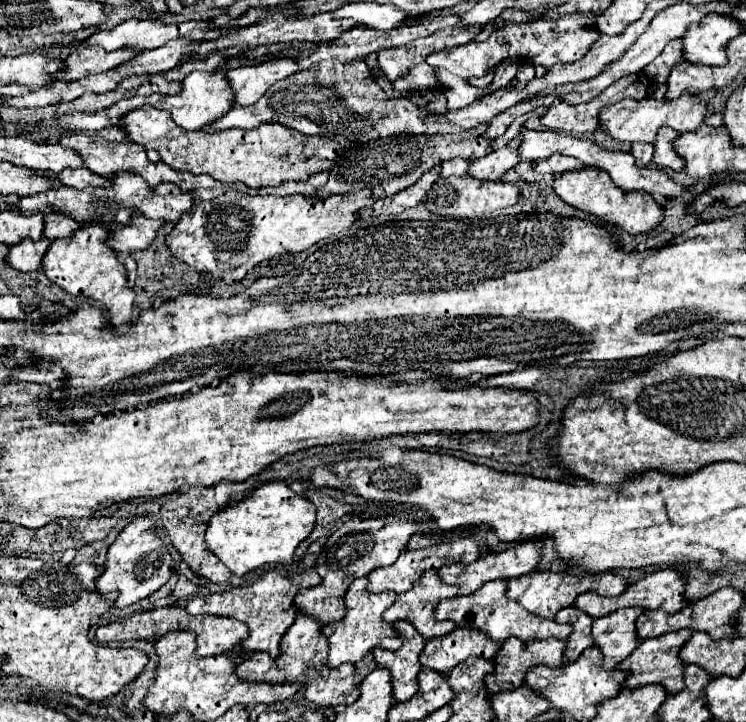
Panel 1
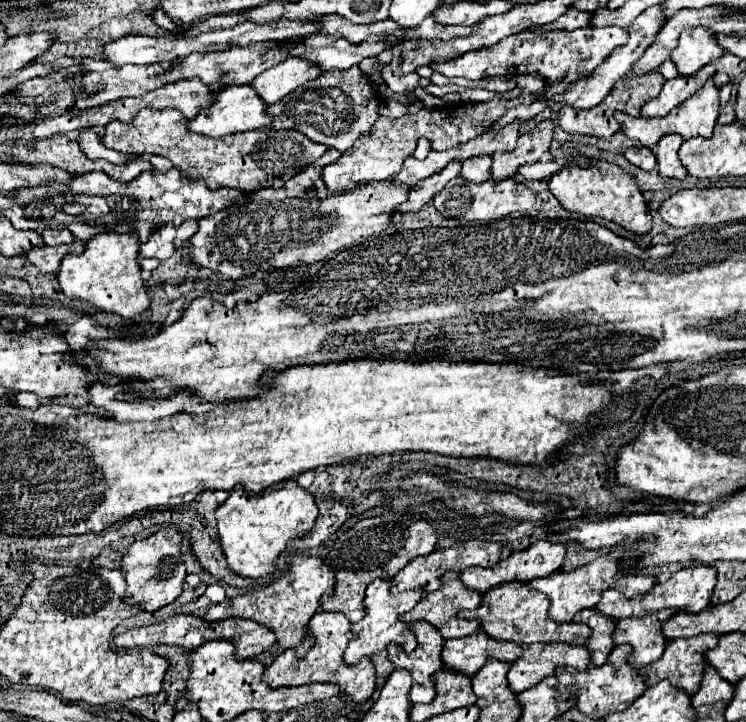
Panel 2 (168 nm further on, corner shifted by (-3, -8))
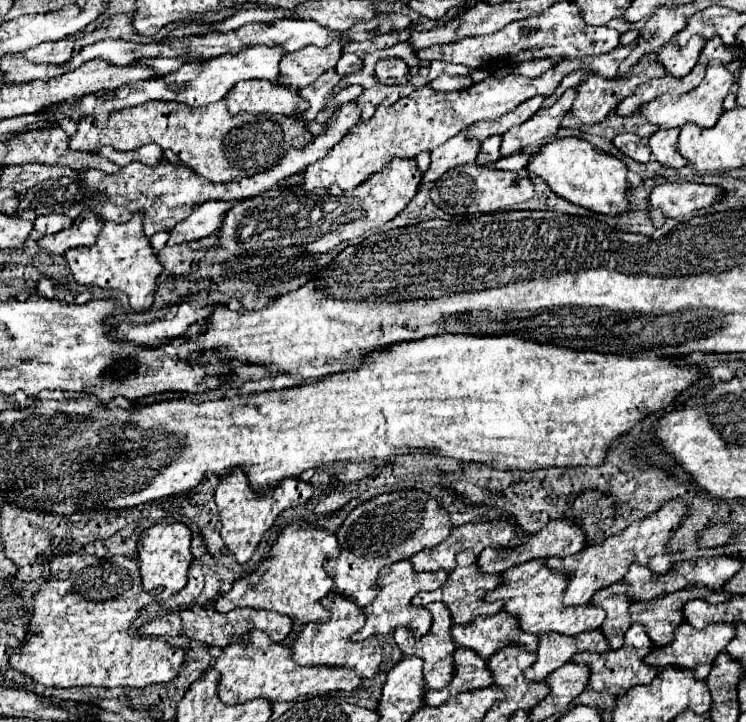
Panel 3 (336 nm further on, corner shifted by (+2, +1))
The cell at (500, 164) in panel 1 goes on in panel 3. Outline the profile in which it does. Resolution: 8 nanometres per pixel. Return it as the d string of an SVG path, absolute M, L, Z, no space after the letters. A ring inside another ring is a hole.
M571 88L571 90L563 92L563 96L551 108L541 108L527 122L505 132L503 142L501 142L501 156L505 158L505 156L517 154L517 152L523 152L529 146L545 144L545 140L551 138L559 130L559 124L561 124L565 112L571 108L573 100L575 100L575 90Z

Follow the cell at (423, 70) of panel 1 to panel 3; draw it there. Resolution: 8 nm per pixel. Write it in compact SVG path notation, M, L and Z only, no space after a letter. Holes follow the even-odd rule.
M383 58L377 62L377 70L375 76L379 80L387 80L387 78L403 78L409 74L409 66L405 64L405 60L401 58Z

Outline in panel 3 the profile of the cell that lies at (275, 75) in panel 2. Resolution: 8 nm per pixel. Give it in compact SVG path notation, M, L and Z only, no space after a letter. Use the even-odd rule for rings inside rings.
M333 40L333 44L325 48L317 46L305 46L293 54L285 54L281 58L281 76L277 76L277 84L289 84L289 88L305 88L307 84L313 84L319 74L323 74L329 68L335 68L337 60L341 58L341 40Z

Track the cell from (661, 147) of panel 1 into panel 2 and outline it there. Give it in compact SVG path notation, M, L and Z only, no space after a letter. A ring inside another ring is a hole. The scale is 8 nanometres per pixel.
M666 135L656 145L656 159L658 159L658 171L662 177L670 179L684 179L688 175L686 167L678 159L678 149L682 145L680 135Z

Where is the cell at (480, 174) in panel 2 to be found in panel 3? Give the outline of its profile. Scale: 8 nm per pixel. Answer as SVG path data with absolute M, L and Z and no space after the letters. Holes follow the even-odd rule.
M493 136L485 142L481 142L481 150L477 154L477 164L479 166L493 166L501 158L499 144L501 144L501 136Z

